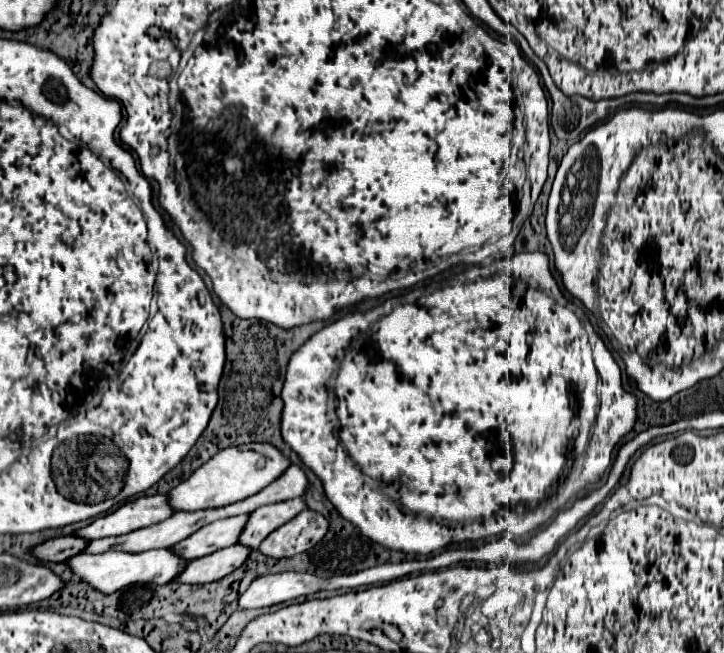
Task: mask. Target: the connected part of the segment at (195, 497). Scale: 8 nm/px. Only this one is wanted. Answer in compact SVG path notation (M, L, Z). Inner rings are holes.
M250 443L250 449L246 445L226 447L224 451L218 451L200 469L196 469L186 481L174 487L170 491L170 503L176 511L198 511L218 505L220 507L230 505L234 501L242 501L262 491L266 485L278 479L288 467L290 467L290 459L270 443ZM266 451L272 451L272 459Z

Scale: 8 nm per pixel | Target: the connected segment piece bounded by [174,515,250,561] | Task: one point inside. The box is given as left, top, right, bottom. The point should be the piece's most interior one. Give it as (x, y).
(220, 534)

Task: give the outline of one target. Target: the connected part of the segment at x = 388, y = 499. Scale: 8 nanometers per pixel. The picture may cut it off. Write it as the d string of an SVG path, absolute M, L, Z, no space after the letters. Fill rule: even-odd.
M520 253L510 261L494 265L490 277L482 277L484 267L478 267L478 273L468 269L466 273L456 275L452 281L444 281L442 289L428 293L428 289L414 289L402 297L390 299L386 303L372 307L366 312L358 310L344 314L342 319L330 323L296 355L292 355L286 371L286 381L282 389L284 399L284 419L282 419L282 437L284 441L302 457L302 461L322 479L324 493L338 509L338 513L354 523L362 535L384 545L386 549L398 549L406 553L434 553L450 543L486 539L502 533L512 533L516 537L532 531L534 527L548 521L558 509L562 509L586 483L596 483L612 463L614 447L620 439L632 431L636 421L636 397L622 387L622 373L610 351L602 347L602 341L596 341L596 351L588 343L588 333L578 317L582 311L576 303L564 297L560 291L544 253ZM336 377L336 411L328 411L328 383ZM368 479L378 481L380 489L374 489Z

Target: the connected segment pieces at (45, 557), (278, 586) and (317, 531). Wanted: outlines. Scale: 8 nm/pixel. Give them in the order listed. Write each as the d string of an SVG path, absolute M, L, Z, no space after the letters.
M68 535L68 537L56 537L50 539L34 549L34 557L38 557L42 563L58 563L58 561L68 561L74 555L84 553L88 547L88 541L78 537L78 535Z
M286 571L278 575L266 575L252 581L252 585L240 597L240 607L242 609L270 607L290 599L312 595L316 591L324 591L328 587L330 587L328 579L320 579L310 573Z
M304 509L292 521L284 523L260 543L260 551L268 557L294 557L312 549L328 533L328 519L312 509Z

